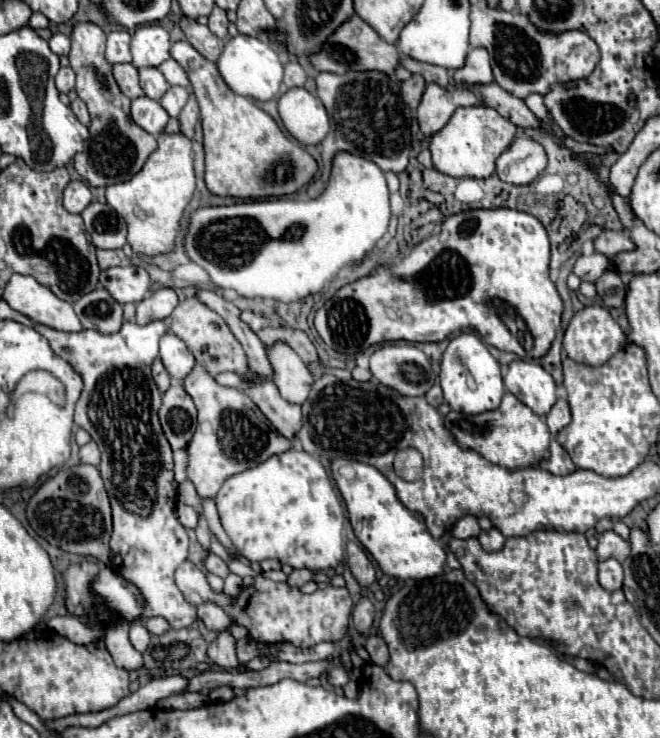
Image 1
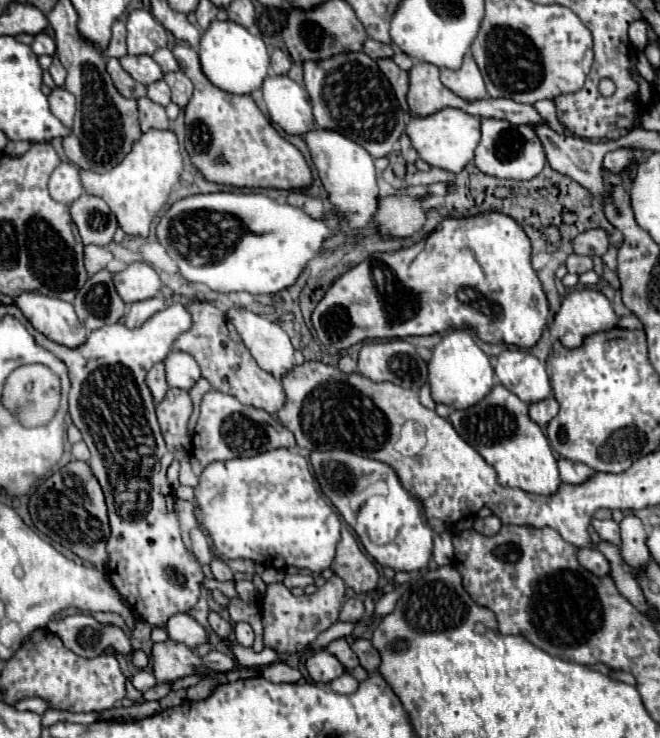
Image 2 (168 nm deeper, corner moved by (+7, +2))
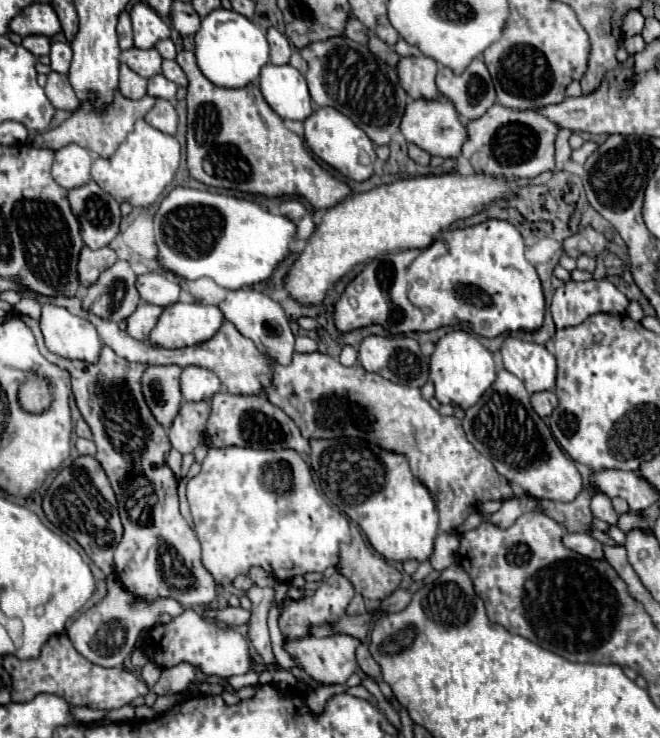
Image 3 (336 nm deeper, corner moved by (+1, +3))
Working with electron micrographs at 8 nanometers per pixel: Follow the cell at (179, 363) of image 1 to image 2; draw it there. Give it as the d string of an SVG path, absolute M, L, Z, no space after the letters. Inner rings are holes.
M171 351L165 359L165 369L167 369L169 387L177 387L183 391L189 391L201 379L195 359L187 353Z

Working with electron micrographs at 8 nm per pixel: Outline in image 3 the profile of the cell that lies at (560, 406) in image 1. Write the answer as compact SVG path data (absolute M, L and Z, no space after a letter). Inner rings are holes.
M547 390L547 392L539 392L539 394L533 394L531 396L531 404L533 404L533 410L541 416L541 418L547 418L551 416L551 412L557 408L557 396Z

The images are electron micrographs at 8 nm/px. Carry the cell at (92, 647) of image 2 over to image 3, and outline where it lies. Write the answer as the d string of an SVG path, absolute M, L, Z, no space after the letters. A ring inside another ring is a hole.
M113 576L107 580L107 598L89 608L85 614L81 614L77 620L73 620L63 634L67 634L79 654L83 654L89 662L95 662L99 666L123 666L123 660L135 650L135 642L139 638L139 632L143 628L155 626L161 612L169 612L171 618L177 618L183 614L183 606L171 598L159 598L159 602L145 602L139 600L135 604L135 596L131 596L123 584Z

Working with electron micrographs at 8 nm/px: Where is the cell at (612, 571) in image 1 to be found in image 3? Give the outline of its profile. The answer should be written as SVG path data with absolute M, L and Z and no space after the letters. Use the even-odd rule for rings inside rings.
M565 534L563 536L563 544L567 548L575 550L581 556L595 558L595 560L601 560L603 558L603 546L601 546L601 542L597 542L589 534Z

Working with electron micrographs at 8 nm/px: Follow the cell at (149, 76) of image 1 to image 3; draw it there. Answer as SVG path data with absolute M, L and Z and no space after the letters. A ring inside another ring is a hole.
M139 48L125 50L125 52L121 52L119 60L143 78L153 78L153 76L163 72L161 70L163 58L155 48L151 48L151 50L139 50Z

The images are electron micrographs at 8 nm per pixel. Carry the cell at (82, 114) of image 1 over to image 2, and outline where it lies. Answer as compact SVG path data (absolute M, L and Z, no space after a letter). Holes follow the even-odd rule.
M53 87L51 93L47 95L47 99L49 99L49 107L51 107L53 115L59 117L65 127L71 127L73 115L75 115L75 97L69 91L65 91L63 87Z

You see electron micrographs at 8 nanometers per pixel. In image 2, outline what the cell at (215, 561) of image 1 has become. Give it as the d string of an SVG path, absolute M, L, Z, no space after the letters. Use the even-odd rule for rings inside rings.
M213 559L211 561L211 571L213 571L213 575L215 575L217 581L233 581L233 571L223 561Z

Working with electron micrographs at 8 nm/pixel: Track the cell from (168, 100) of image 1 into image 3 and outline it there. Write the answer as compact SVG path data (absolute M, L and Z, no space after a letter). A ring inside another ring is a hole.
M157 74L155 78L149 80L147 94L153 98L165 98L165 100L173 102L175 94L177 94L177 86L173 82L169 82L167 78L163 78L163 74Z

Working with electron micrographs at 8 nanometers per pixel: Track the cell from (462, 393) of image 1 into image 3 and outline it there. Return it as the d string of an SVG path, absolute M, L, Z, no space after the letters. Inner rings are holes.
M451 330L435 346L435 352L429 362L429 378L435 384L435 398L441 404L457 404L467 410L495 382L497 370L493 354L475 336L465 330Z

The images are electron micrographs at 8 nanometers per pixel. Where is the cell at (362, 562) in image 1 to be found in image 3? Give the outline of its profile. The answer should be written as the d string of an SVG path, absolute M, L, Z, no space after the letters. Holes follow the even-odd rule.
M351 522L351 532L353 532L351 544L341 546L337 572L349 578L363 598L383 600L387 594L397 590L401 574L391 564L387 564L383 556L375 554L365 544L355 522Z

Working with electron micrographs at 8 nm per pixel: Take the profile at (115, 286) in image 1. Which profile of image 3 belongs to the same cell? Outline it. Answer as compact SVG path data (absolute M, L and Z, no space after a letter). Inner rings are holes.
M147 272L147 274L137 276L137 292L149 304L169 306L179 300L181 288L177 282L169 280L165 274Z

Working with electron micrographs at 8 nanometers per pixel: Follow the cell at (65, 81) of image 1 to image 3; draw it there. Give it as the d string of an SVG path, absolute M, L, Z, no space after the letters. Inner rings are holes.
M53 42L49 58L51 58L51 70L59 74L67 74L71 66L71 46L67 42Z

